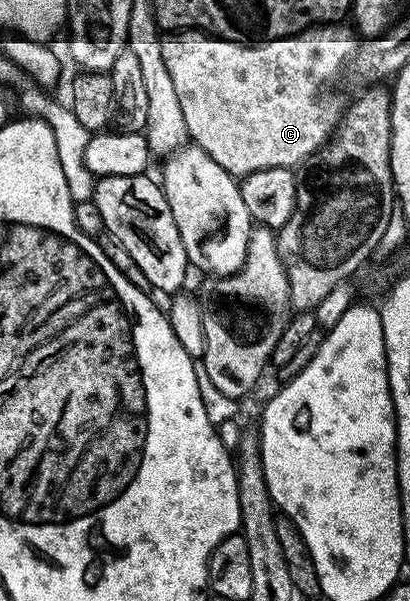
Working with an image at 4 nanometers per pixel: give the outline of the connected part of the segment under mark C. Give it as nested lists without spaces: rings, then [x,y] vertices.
[[[317,24],[301,34],[255,44],[231,42],[198,30],[182,30],[161,37],[162,61],[178,91],[189,139],[233,176],[253,174],[262,168],[299,167],[336,133],[346,109],[339,96],[328,90],[335,84],[340,69],[349,65],[358,45],[353,27],[344,25]]]

